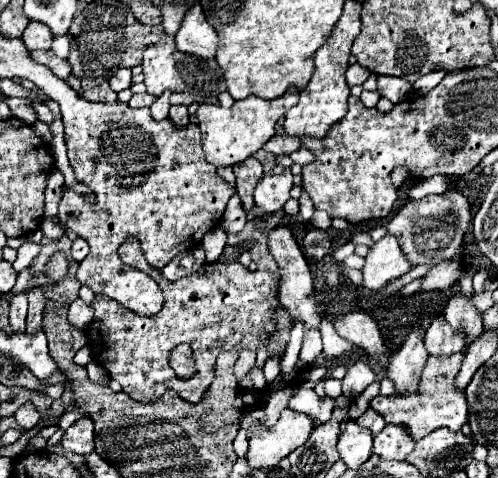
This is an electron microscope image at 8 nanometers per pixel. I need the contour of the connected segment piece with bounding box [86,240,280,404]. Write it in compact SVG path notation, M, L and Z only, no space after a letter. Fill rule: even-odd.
M128 240L120 246L120 258L156 280L164 294L162 310L154 316L138 316L102 294L96 294L96 300L92 302L94 320L86 330L88 348L94 354L94 362L106 368L108 376L116 380L122 386L122 392L132 400L146 404L160 398L166 388L172 388L182 400L198 404L212 384L214 364L222 350L240 344L242 348L258 352L262 346L268 346L278 322L276 308L280 278L276 274L268 270L250 272L240 262L214 262L202 264L194 274L170 282L160 270L144 260L136 240ZM182 342L190 344L194 352L196 372L188 380L174 376L174 370L168 364L170 350Z

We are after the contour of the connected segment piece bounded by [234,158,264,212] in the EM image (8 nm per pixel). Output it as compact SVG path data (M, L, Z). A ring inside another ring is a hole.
M248 158L244 164L240 164L240 168L234 168L234 174L236 174L236 190L240 196L242 208L248 212L254 208L252 192L260 182L260 178L264 176L264 166L256 158Z

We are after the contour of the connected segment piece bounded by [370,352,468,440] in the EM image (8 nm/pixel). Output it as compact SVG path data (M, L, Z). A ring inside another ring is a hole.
M462 354L452 356L428 356L426 366L420 374L420 384L414 394L392 394L392 396L376 396L370 400L370 408L384 416L386 424L404 426L412 440L422 440L436 428L450 428L452 432L460 430L462 424L468 420L468 406L466 398L454 386L456 372L460 368Z

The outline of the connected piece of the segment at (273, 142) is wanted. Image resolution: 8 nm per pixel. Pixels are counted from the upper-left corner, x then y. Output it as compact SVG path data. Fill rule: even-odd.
M277 124L276 134L268 140L268 144L264 144L264 150L272 156L288 156L296 152L300 146L302 146L300 140L292 140L292 136L284 136L284 130Z

